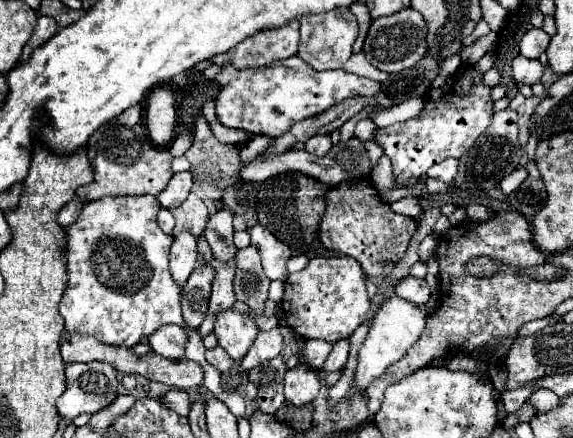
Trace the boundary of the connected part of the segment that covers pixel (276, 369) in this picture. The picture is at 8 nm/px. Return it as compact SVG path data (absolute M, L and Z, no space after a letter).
M283 357L271 359L271 363L263 363L263 367L255 367L251 371L249 381L257 385L259 393L255 397L259 411L265 411L267 415L273 415L283 403L283 375L287 367Z

